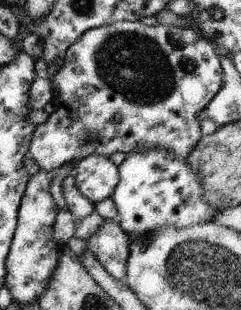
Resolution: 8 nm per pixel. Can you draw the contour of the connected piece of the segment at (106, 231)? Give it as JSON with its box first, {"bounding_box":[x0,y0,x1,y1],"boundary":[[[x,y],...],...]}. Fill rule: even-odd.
{"bounding_box":[87,219,129,281],"boundary":[[[105,219],[105,224],[87,240],[87,244],[100,264],[113,277],[124,281],[129,241],[129,236],[121,229],[116,219]]]}

